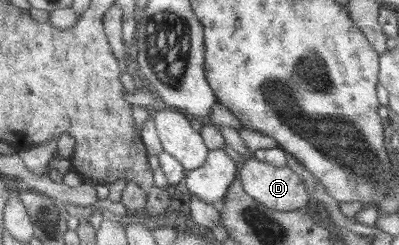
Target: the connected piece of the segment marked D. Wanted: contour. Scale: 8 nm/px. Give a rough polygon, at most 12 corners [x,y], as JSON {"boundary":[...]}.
{"boundary":[[251,157],[242,163],[244,194],[269,210],[303,210],[303,180],[287,166]]}

